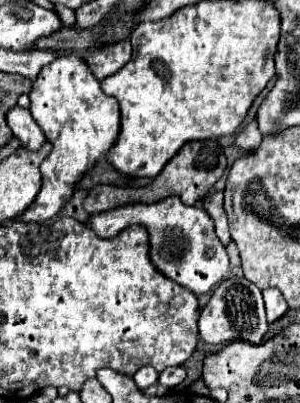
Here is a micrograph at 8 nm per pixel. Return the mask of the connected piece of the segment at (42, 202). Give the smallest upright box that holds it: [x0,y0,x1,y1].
[21,53,119,223]

